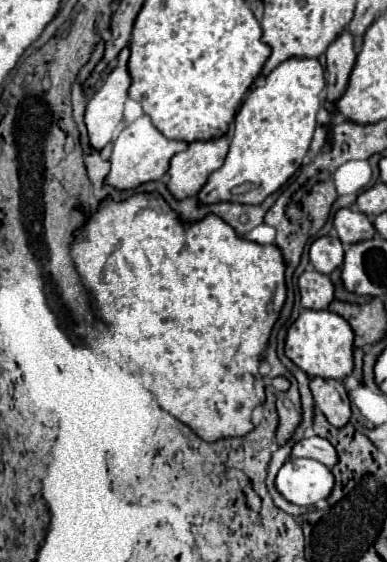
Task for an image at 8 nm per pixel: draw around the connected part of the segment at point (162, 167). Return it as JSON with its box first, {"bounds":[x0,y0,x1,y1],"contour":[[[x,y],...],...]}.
{"bounds":[107,116,187,190],"contour":[[[141,116],[133,124],[121,130],[113,144],[111,152],[111,172],[107,176],[107,184],[119,188],[119,190],[131,190],[137,188],[139,184],[151,182],[151,180],[161,180],[161,176],[169,170],[169,162],[177,152],[187,150],[187,142],[181,140],[171,140],[165,138],[151,122],[149,116]]]}

